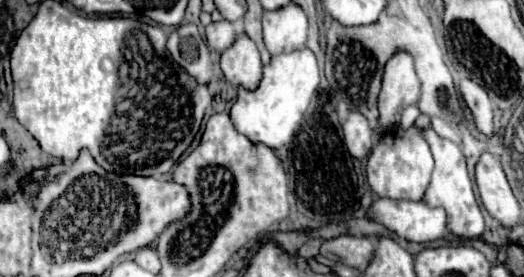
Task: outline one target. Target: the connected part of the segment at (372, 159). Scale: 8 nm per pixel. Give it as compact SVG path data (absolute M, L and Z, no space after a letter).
M412 125L410 129L390 129L382 135L376 147L372 147L366 163L366 177L372 187L372 191L378 197L388 199L406 199L406 201L422 201L424 193L430 185L434 169L434 159L428 147L428 141L424 139L424 129Z

